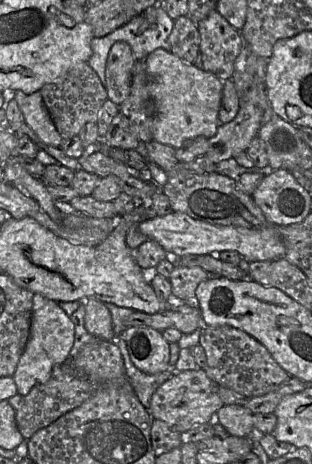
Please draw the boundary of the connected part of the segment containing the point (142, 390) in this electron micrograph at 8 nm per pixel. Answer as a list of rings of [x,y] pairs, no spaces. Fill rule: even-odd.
[[[121,335],[117,337],[115,342],[121,351],[126,373],[133,386],[134,392],[142,405],[149,410],[152,395],[159,386],[161,386],[174,374],[175,371],[173,368],[170,368],[156,374],[144,373],[140,371],[132,362],[126,343],[122,339]]]

